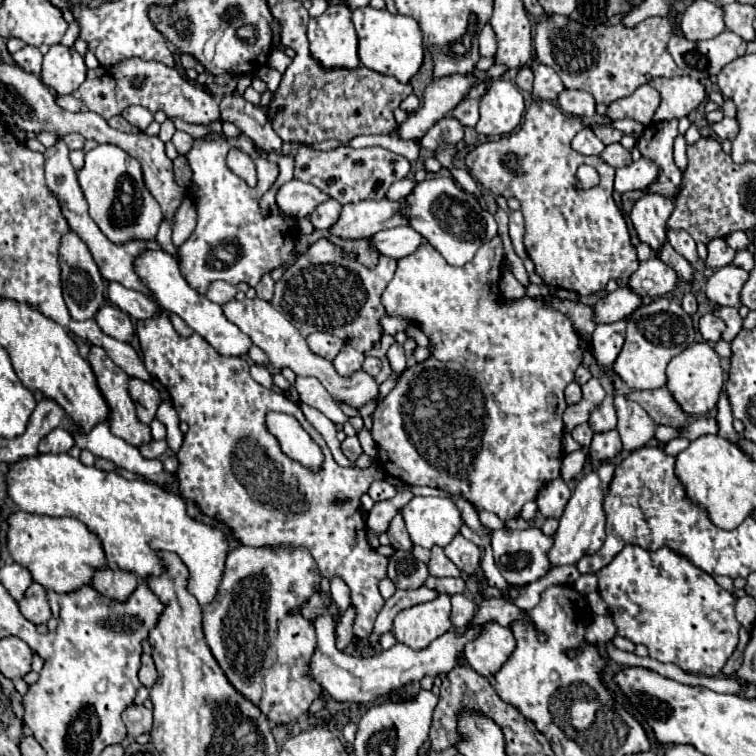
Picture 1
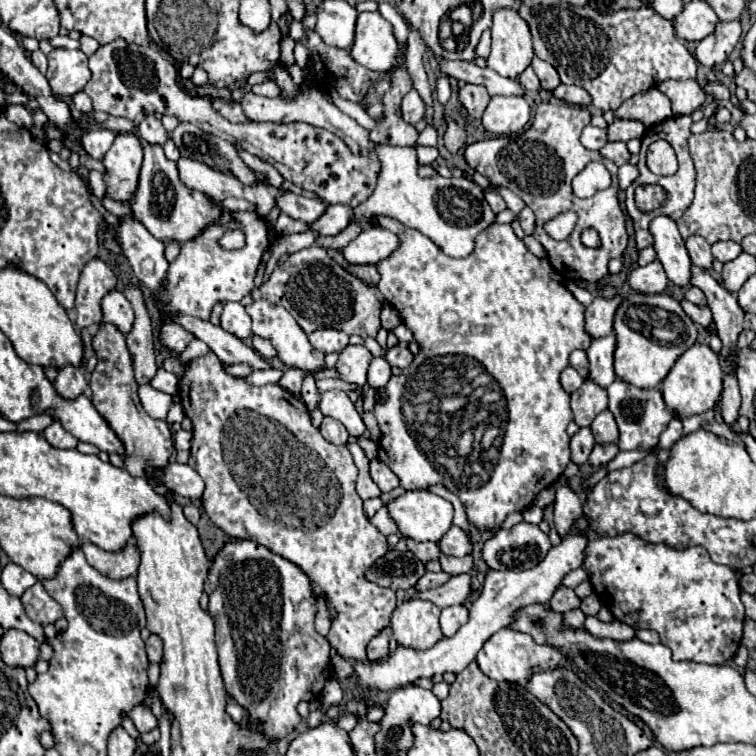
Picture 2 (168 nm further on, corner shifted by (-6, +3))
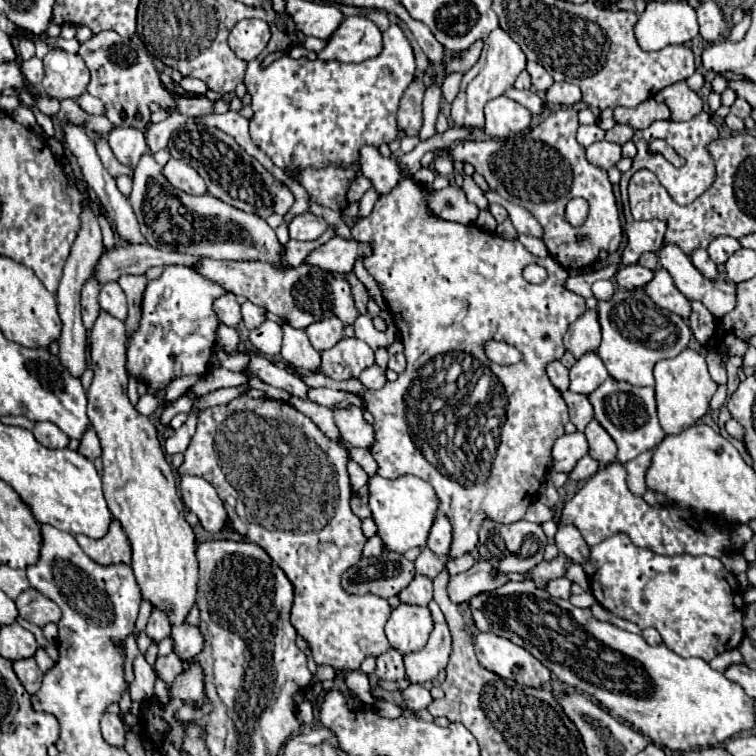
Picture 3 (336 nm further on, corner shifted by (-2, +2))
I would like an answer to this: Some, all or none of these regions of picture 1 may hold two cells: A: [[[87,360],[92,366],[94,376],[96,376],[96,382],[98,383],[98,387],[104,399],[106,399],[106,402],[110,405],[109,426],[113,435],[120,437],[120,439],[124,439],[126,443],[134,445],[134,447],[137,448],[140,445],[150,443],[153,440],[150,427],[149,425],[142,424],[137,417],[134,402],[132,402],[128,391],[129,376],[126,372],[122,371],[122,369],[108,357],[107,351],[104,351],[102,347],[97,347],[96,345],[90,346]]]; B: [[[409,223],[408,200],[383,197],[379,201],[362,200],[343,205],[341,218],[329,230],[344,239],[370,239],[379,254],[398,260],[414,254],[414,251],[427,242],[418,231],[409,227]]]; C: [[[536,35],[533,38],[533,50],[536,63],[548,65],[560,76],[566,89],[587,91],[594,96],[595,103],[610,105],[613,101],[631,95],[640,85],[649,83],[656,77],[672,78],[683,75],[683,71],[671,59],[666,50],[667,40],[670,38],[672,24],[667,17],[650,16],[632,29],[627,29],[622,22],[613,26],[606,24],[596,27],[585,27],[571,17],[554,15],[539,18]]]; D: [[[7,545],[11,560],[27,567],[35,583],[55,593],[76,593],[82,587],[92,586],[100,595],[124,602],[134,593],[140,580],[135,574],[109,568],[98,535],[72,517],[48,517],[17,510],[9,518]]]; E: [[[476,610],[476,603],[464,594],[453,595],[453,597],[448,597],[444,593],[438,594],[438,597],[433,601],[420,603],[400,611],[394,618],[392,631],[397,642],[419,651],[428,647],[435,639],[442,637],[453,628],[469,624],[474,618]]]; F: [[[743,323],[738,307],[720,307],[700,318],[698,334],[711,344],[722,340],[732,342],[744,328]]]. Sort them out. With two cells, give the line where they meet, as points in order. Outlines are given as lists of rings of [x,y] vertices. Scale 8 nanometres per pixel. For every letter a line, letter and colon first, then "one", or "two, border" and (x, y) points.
A: one
B: two, border (408, 226), (398, 225), (385, 228), (368, 238)
C: one
D: two, border (108, 568), (99, 570), (91, 578), (92, 585)
E: two, border (451, 597), (450, 620), (455, 626)
F: two, border (714, 311), (725, 325), (725, 339)

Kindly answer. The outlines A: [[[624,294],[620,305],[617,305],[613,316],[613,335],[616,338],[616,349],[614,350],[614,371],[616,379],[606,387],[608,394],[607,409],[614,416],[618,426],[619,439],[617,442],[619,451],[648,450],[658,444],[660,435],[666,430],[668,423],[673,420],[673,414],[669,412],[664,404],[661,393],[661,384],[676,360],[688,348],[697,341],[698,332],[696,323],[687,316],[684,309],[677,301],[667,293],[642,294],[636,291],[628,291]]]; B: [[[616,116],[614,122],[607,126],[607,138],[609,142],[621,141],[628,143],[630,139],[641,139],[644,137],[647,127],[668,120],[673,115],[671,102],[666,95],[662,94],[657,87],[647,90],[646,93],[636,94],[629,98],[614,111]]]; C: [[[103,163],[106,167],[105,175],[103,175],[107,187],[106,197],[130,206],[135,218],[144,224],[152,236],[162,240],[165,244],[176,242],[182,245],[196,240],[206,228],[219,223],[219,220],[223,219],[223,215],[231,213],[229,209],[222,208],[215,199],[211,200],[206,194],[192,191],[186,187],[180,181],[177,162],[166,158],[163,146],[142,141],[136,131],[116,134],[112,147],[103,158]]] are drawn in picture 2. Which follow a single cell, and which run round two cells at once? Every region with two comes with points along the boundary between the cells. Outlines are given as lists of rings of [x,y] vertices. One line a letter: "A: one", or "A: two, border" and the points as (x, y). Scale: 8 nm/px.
A: two, border (617, 377), (637, 387), (657, 386), (659, 388)
B: two, border (615, 119), (637, 119), (646, 127)
C: two, border (143, 141), (141, 144), (142, 159), (137, 184), (131, 194), (129, 205)

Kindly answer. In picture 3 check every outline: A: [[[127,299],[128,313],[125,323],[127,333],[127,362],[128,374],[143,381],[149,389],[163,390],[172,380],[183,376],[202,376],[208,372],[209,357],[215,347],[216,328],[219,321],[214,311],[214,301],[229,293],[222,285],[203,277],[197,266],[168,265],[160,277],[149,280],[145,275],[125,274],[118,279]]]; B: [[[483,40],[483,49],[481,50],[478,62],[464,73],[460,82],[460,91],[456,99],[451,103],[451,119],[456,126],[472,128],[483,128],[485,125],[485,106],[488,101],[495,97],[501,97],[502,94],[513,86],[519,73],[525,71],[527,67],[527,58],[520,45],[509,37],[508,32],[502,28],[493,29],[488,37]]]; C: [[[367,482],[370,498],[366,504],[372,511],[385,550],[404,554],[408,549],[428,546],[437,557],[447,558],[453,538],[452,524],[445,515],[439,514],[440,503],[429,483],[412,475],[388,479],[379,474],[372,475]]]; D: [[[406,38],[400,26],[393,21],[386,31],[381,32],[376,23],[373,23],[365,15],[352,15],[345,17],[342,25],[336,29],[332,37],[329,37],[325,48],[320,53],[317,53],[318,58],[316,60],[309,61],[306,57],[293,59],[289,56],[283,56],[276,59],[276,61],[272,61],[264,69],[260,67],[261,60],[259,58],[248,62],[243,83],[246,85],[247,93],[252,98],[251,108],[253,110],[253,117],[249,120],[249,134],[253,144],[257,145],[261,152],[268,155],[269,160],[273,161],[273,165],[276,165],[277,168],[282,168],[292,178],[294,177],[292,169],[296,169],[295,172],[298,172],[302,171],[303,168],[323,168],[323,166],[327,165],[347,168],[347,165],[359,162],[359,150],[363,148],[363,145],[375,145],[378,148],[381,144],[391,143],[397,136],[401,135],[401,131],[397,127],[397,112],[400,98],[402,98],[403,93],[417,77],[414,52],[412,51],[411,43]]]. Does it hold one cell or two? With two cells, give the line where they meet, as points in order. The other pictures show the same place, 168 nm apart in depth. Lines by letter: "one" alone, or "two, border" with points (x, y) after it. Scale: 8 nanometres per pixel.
A: two, border (149, 280), (141, 299), (139, 325), (128, 337)
B: one
C: two, border (439, 514), (432, 521), (427, 534), (427, 545)
D: two, border (383, 32), (382, 47), (376, 56), (356, 63), (332, 59), (317, 59)

